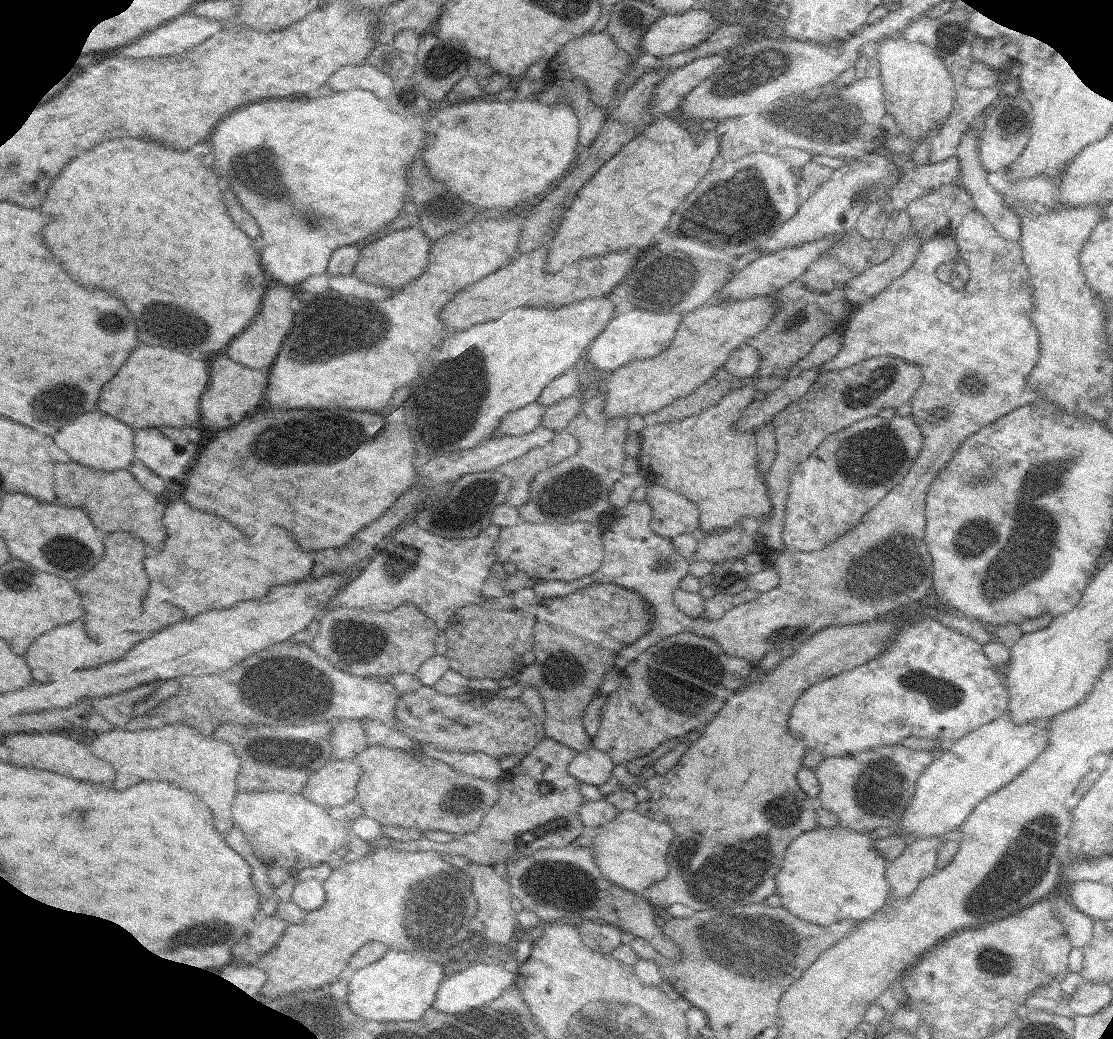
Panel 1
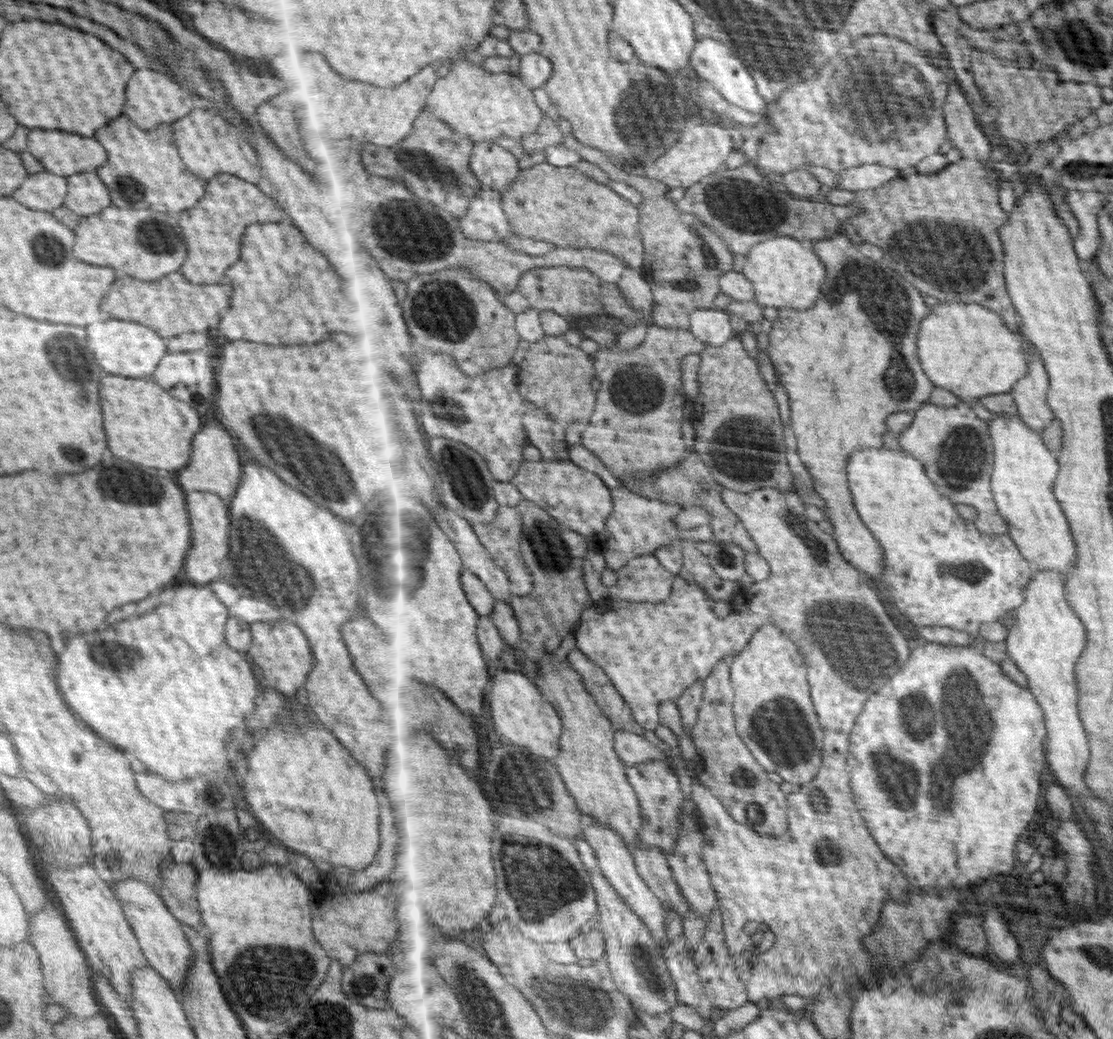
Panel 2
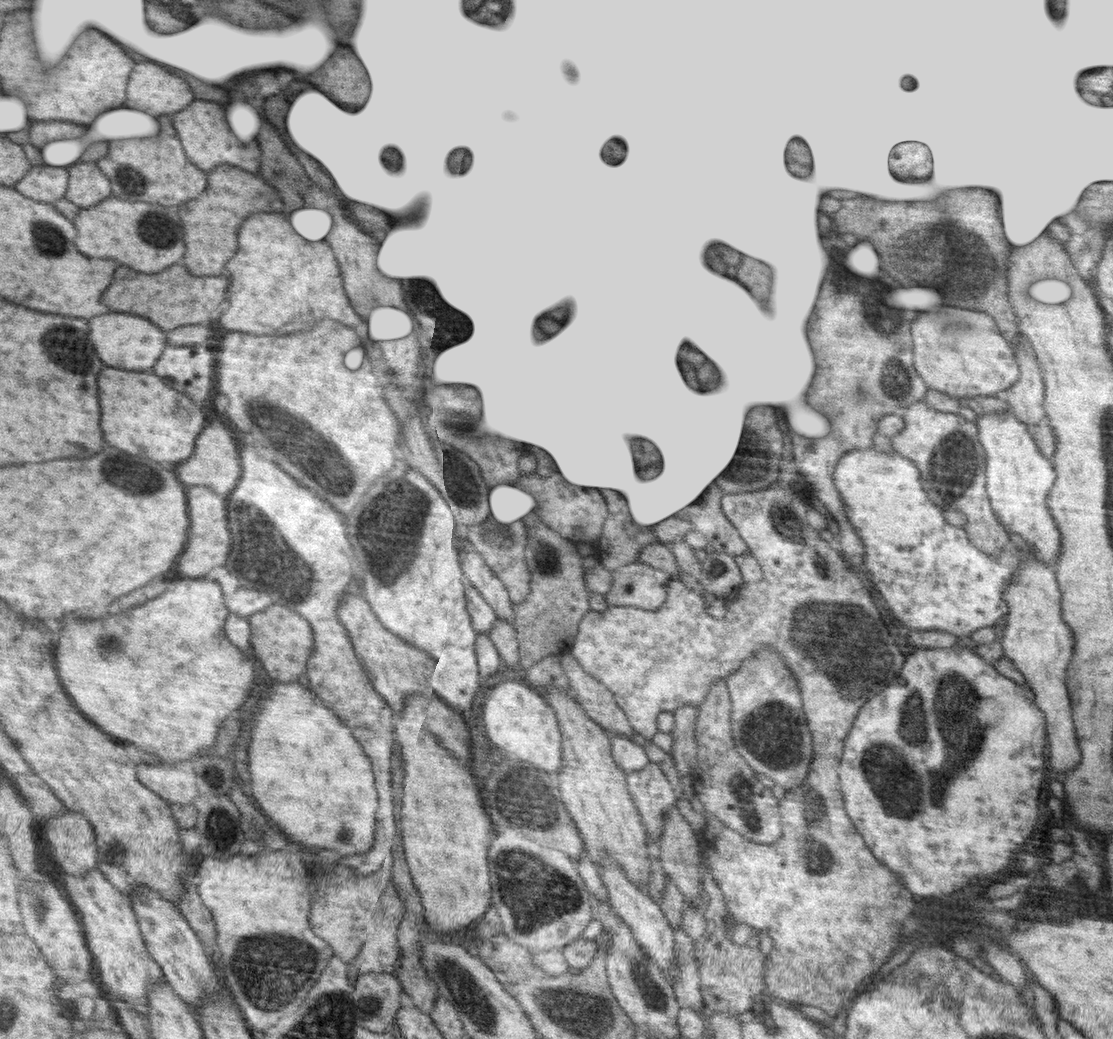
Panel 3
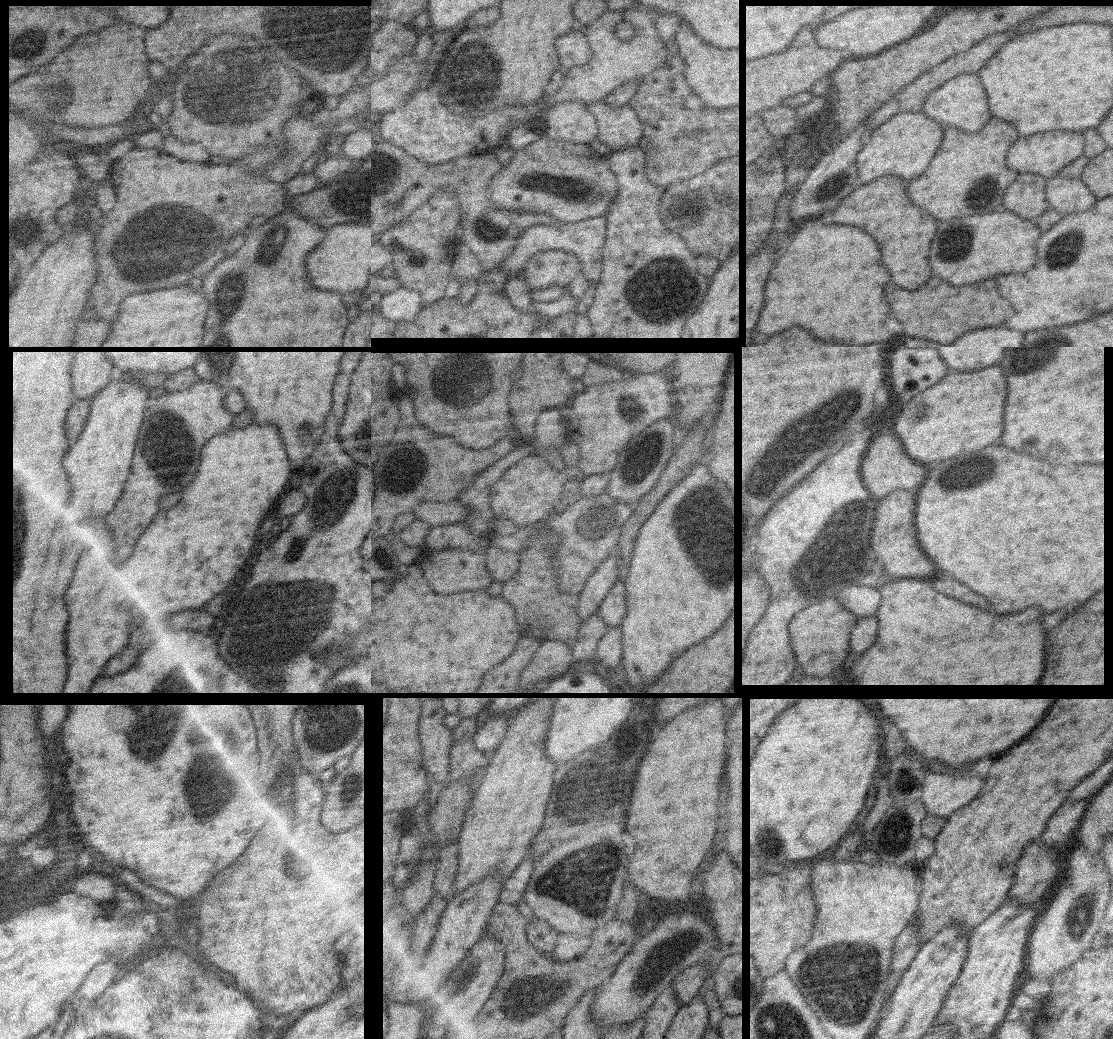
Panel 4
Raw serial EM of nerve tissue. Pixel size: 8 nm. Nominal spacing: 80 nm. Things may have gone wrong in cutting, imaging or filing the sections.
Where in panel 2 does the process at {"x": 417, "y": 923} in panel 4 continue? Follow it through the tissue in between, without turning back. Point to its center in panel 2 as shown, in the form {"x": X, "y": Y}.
{"x": 688, "y": 991}

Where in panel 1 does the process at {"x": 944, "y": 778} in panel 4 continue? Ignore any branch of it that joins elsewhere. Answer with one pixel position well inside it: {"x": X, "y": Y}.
{"x": 365, "y": 76}

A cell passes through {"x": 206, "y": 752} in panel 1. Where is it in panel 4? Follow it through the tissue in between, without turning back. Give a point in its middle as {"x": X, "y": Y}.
{"x": 725, "y": 78}

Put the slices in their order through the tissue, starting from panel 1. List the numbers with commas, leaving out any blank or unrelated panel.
1, 2, 3, 4

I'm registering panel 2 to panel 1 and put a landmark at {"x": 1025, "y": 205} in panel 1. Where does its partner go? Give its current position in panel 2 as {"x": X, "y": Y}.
{"x": 787, "y": 1030}

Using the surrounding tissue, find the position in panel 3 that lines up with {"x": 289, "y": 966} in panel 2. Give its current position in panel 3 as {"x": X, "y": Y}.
{"x": 292, "y": 959}

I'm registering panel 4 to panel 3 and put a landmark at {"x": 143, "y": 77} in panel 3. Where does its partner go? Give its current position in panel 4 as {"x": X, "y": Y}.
{"x": 968, "y": 90}

